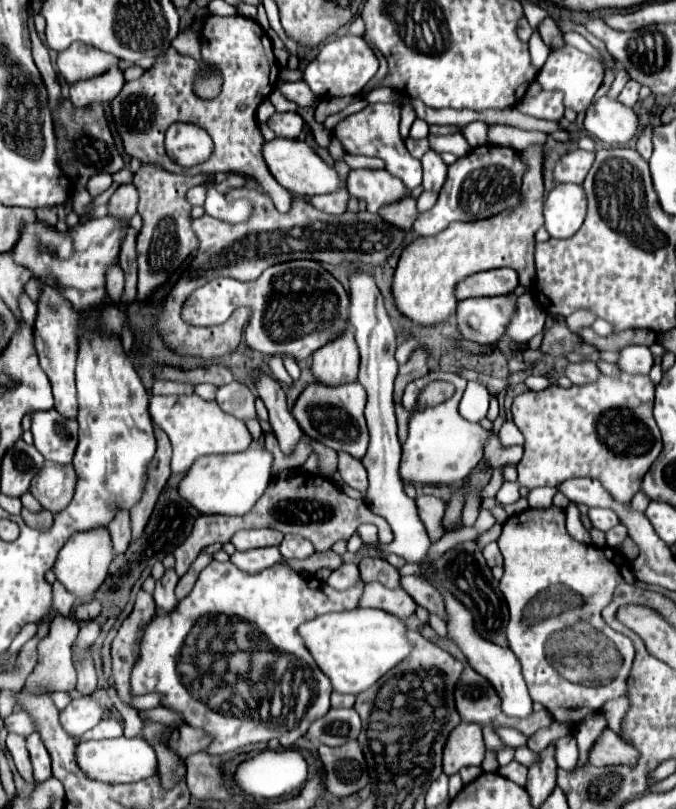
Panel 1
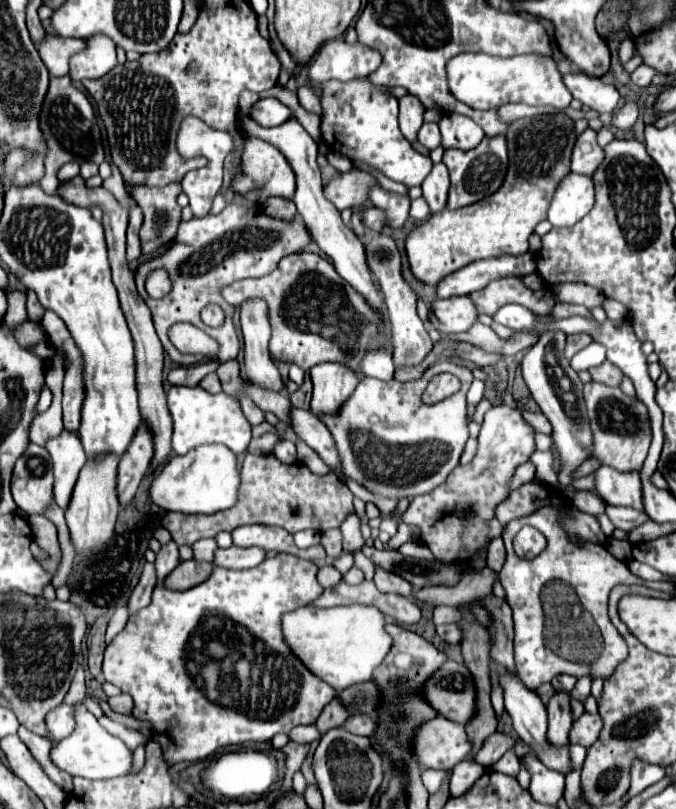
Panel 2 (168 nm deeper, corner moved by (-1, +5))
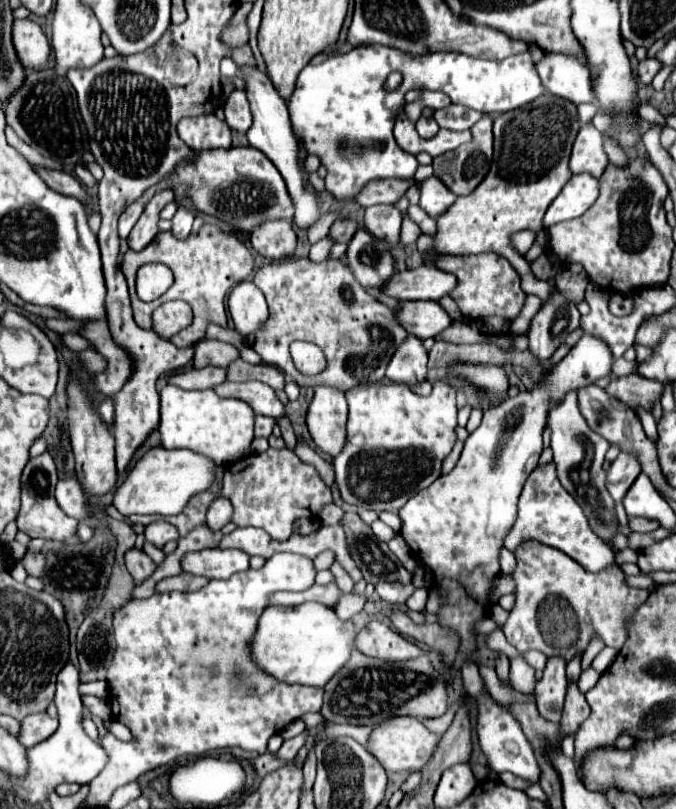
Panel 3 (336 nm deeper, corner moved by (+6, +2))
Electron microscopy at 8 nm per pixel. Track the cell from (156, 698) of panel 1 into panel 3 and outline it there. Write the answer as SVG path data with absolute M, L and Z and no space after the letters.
M97 680L90 683L80 684L80 693L85 695L94 695L100 698L107 698L109 695L109 687L106 681Z

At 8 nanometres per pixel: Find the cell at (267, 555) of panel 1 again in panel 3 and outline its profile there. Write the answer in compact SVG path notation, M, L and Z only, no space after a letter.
M202 549L188 553L182 561L182 569L192 575L202 575L208 579L228 579L238 571L246 571L248 555L240 549Z

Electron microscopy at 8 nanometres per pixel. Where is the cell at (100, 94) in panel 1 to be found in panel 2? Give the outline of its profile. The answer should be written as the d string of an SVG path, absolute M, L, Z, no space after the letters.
M93 34L85 38L85 48L69 60L69 78L81 82L83 78L99 78L107 74L115 64L115 42L105 34Z

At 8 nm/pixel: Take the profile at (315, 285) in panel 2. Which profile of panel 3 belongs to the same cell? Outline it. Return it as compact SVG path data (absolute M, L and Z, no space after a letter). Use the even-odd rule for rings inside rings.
M290 257L266 263L256 271L252 283L264 293L270 307L270 317L254 335L252 349L262 357L262 363L278 367L300 387L326 383L348 391L356 385L378 383L384 377L392 353L406 339L406 329L398 323L396 315L366 293L340 259L314 263L310 259ZM294 341L314 343L324 351L326 369L320 375L308 377L294 367L288 351Z

